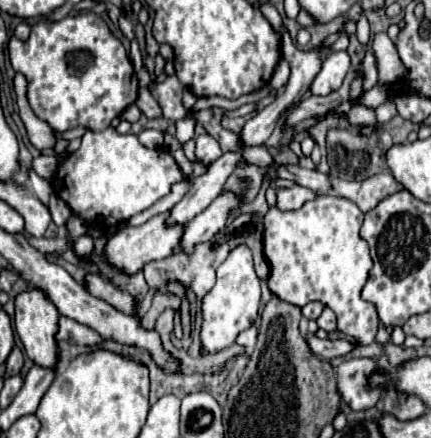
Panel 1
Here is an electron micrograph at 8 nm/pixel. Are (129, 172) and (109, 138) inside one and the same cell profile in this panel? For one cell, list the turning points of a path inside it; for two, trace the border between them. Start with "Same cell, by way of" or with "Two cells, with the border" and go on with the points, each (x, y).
Same cell, by way of (112, 156)

